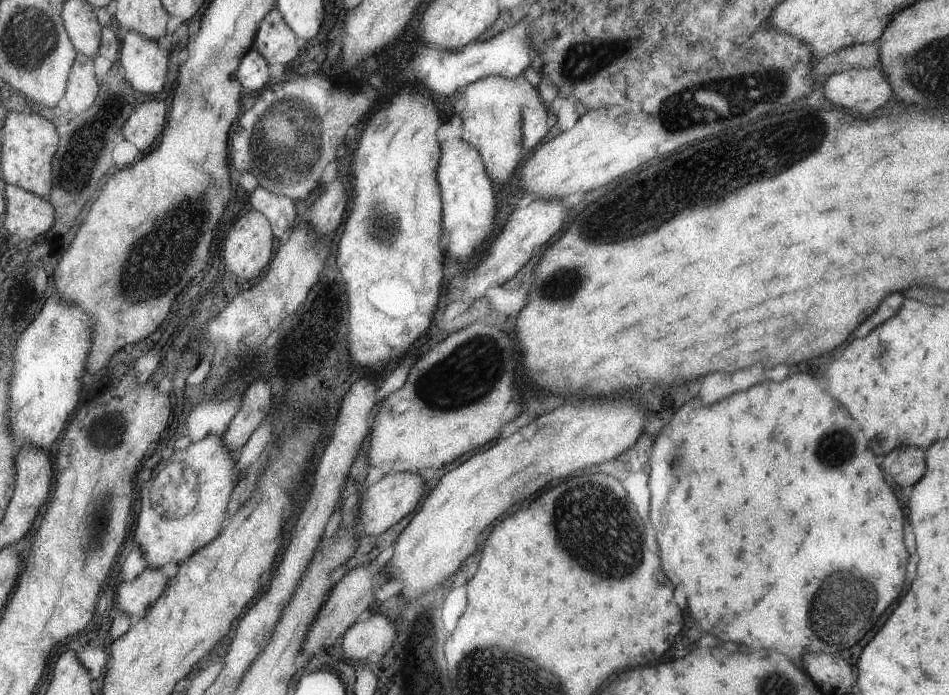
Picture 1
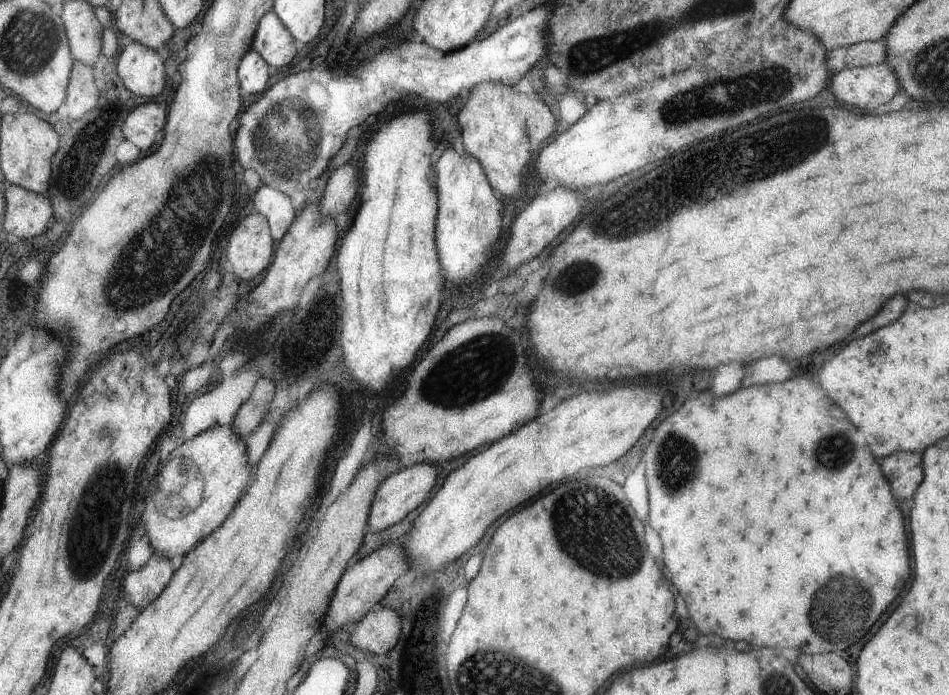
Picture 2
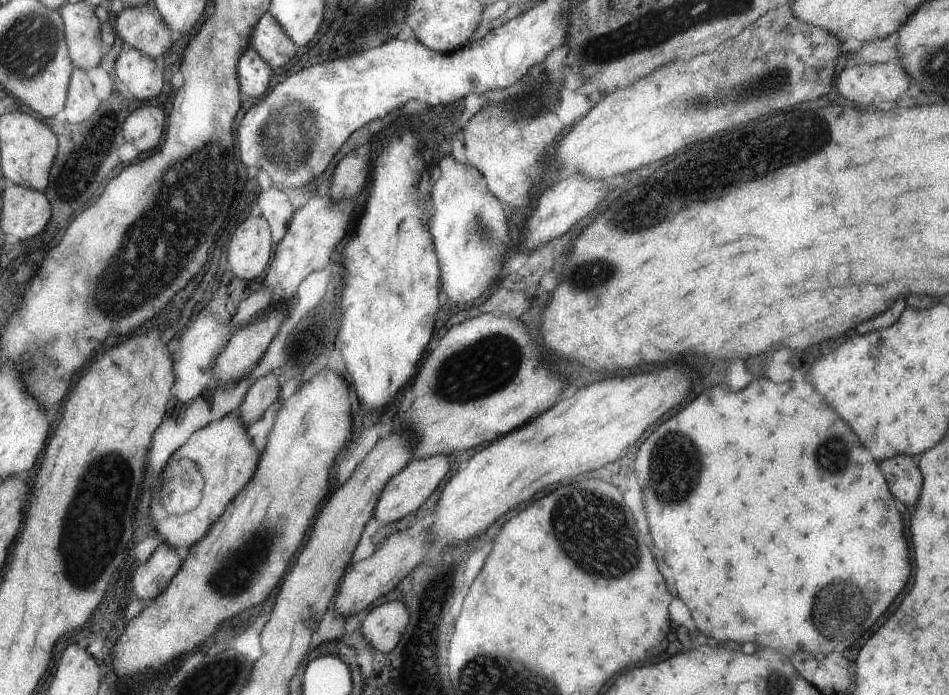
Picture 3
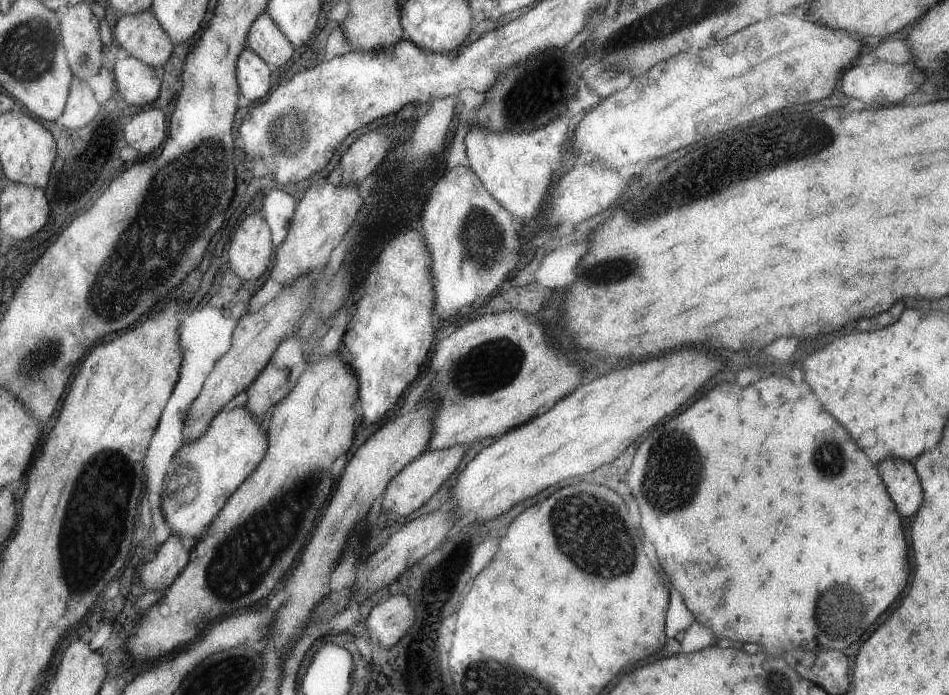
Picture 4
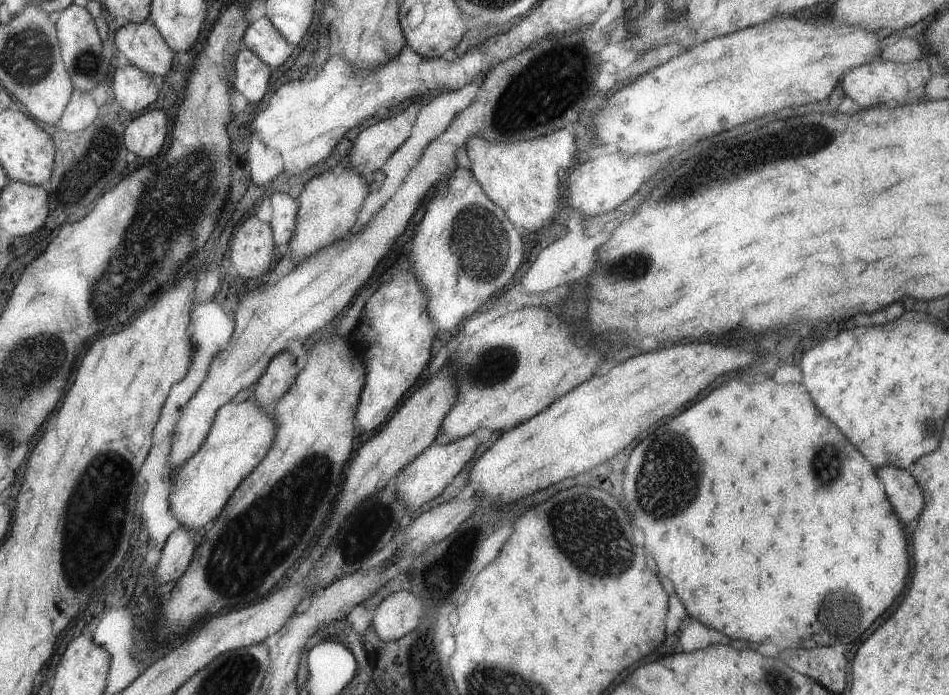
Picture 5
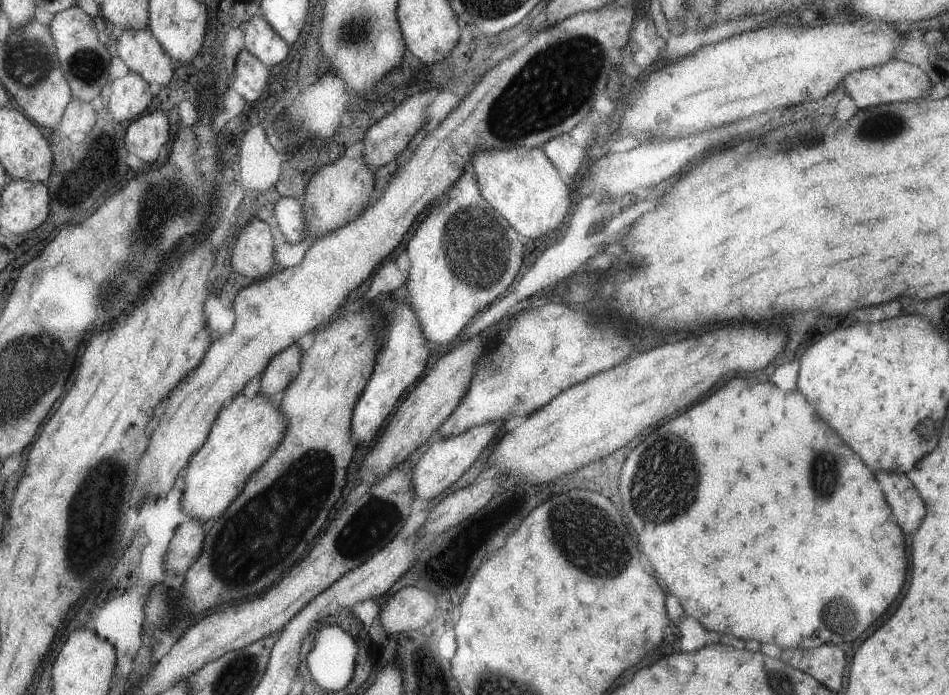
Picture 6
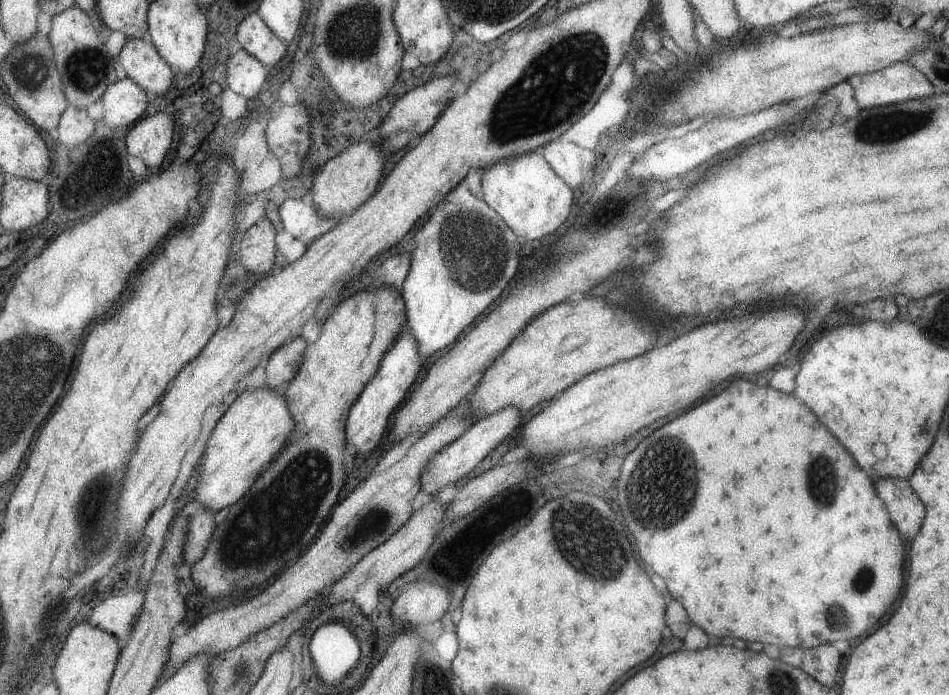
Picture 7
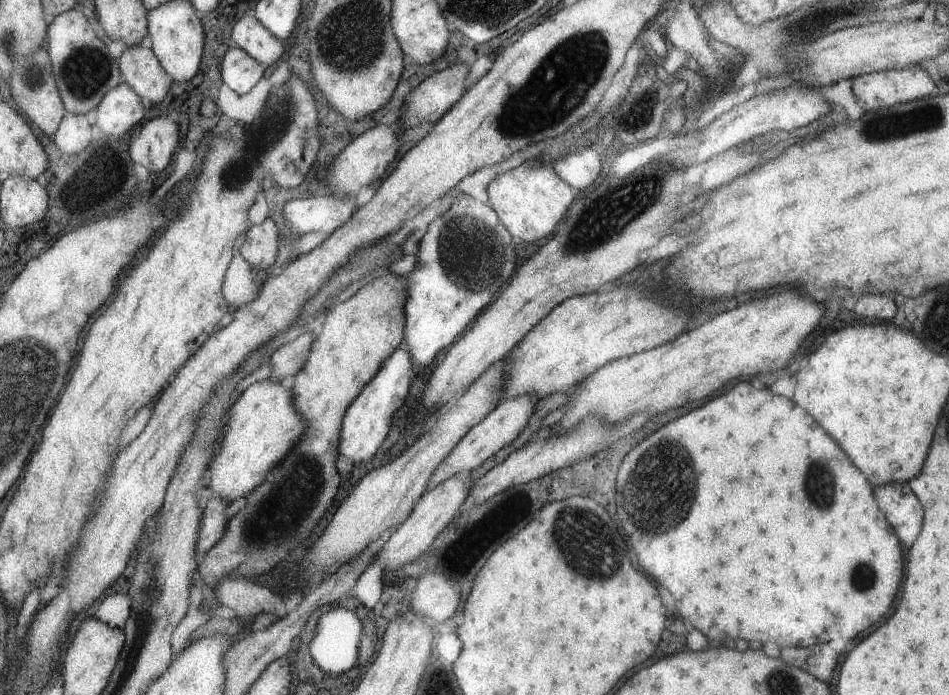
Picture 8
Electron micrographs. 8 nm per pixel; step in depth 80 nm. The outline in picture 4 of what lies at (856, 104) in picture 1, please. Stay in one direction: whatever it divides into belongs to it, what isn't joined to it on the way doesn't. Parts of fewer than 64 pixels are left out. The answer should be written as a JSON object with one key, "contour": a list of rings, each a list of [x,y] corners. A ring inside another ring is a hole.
{"contour":[[[875,61],[867,65],[855,65],[845,69],[841,78],[843,94],[848,98],[857,98],[866,104],[867,108],[880,108],[887,101],[896,101],[897,104],[907,96],[917,91],[925,83],[923,73],[911,62],[895,65],[883,61]]]}

